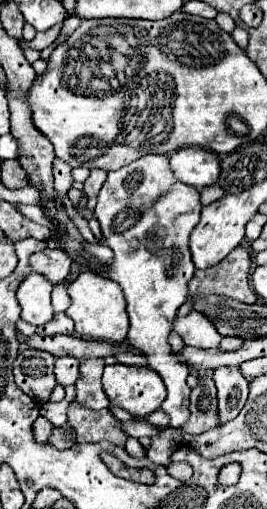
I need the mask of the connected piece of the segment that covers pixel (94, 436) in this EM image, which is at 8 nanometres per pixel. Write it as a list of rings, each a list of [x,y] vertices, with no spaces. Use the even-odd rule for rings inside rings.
[[[71,405],[67,411],[69,425],[77,433],[77,441],[81,443],[97,443],[97,441],[111,441],[119,447],[125,447],[129,435],[121,429],[121,421],[113,417],[109,409],[93,411]]]

